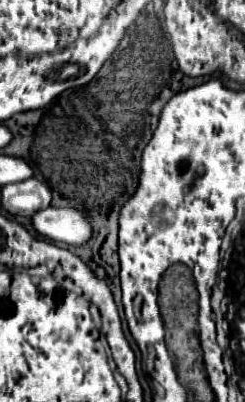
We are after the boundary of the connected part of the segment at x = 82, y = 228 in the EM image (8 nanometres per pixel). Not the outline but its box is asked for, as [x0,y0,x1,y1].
[32,207,94,245]

